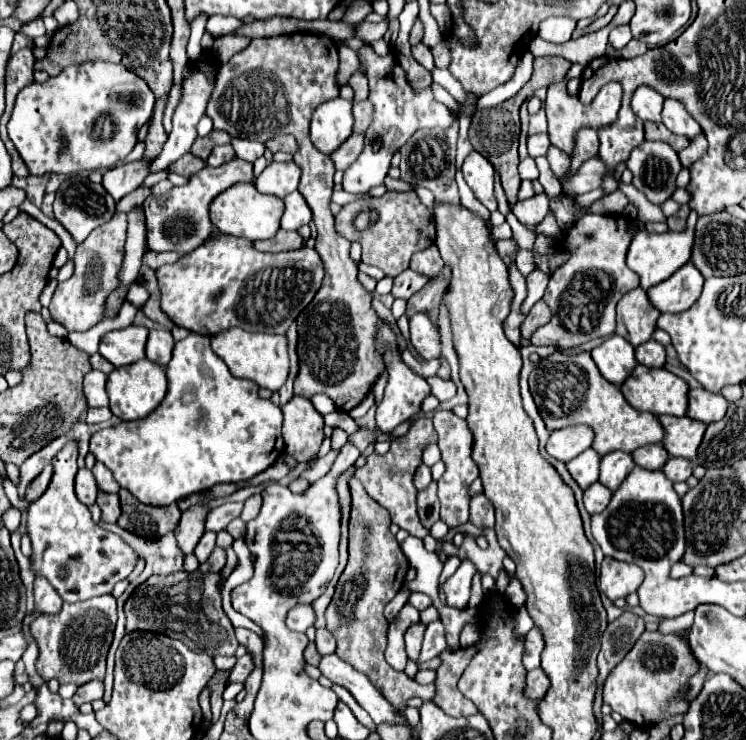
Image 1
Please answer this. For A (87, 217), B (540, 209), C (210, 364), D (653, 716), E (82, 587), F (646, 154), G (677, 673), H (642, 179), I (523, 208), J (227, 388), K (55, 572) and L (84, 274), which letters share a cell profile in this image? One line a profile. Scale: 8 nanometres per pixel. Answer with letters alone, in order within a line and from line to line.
A
B I
C J
D G
E K
F H
L

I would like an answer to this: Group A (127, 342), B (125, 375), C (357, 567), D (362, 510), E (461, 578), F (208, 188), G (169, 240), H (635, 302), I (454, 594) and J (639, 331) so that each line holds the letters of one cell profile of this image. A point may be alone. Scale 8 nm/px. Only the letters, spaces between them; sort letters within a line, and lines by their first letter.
A
B
C D
E I
F G
H J

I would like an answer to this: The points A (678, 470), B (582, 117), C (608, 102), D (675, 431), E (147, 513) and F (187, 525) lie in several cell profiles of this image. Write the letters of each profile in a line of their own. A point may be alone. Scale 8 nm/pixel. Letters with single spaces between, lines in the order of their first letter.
A
B C
D
E
F

